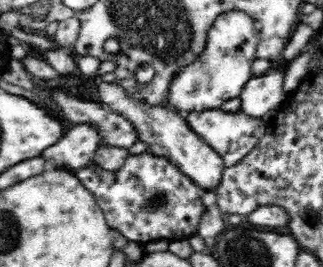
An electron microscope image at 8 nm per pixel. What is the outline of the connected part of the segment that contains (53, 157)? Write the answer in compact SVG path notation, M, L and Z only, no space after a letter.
M89 124L71 125L60 141L48 147L40 157L51 167L79 170L94 163L100 145L97 128Z

